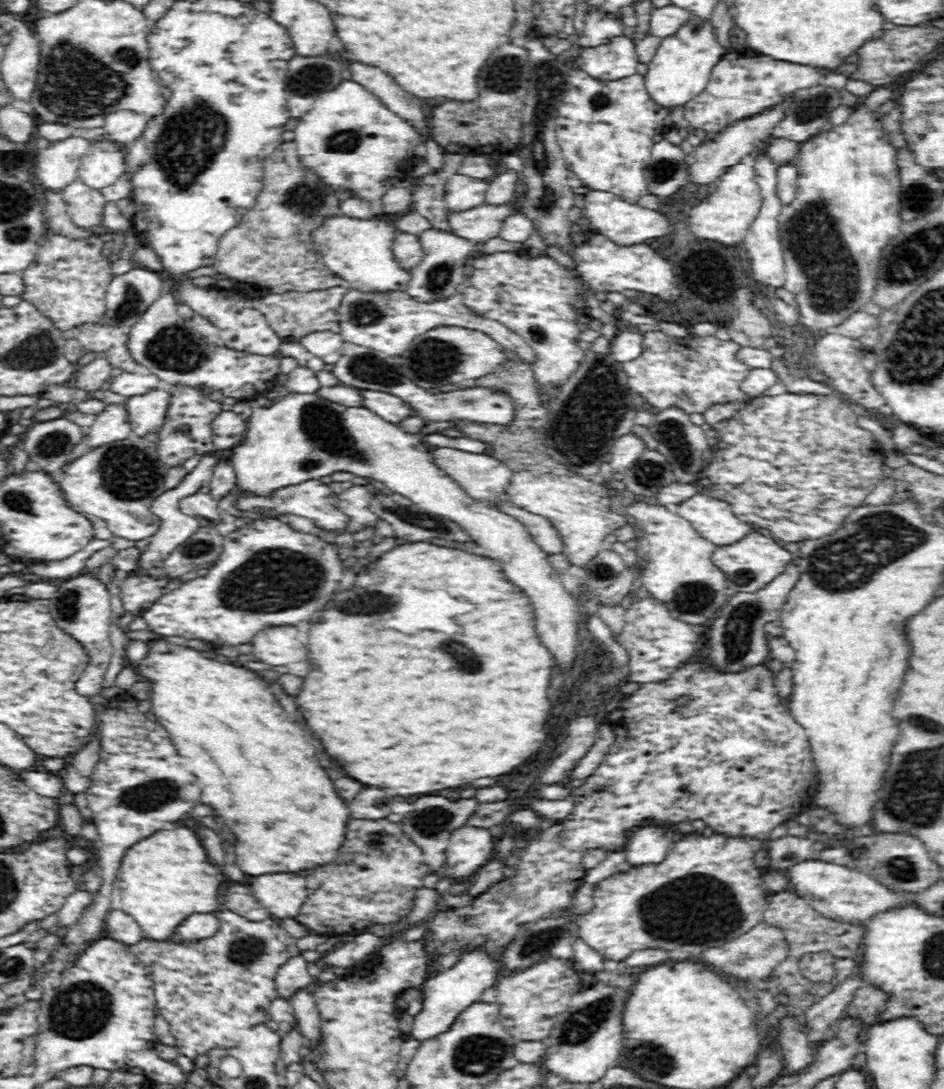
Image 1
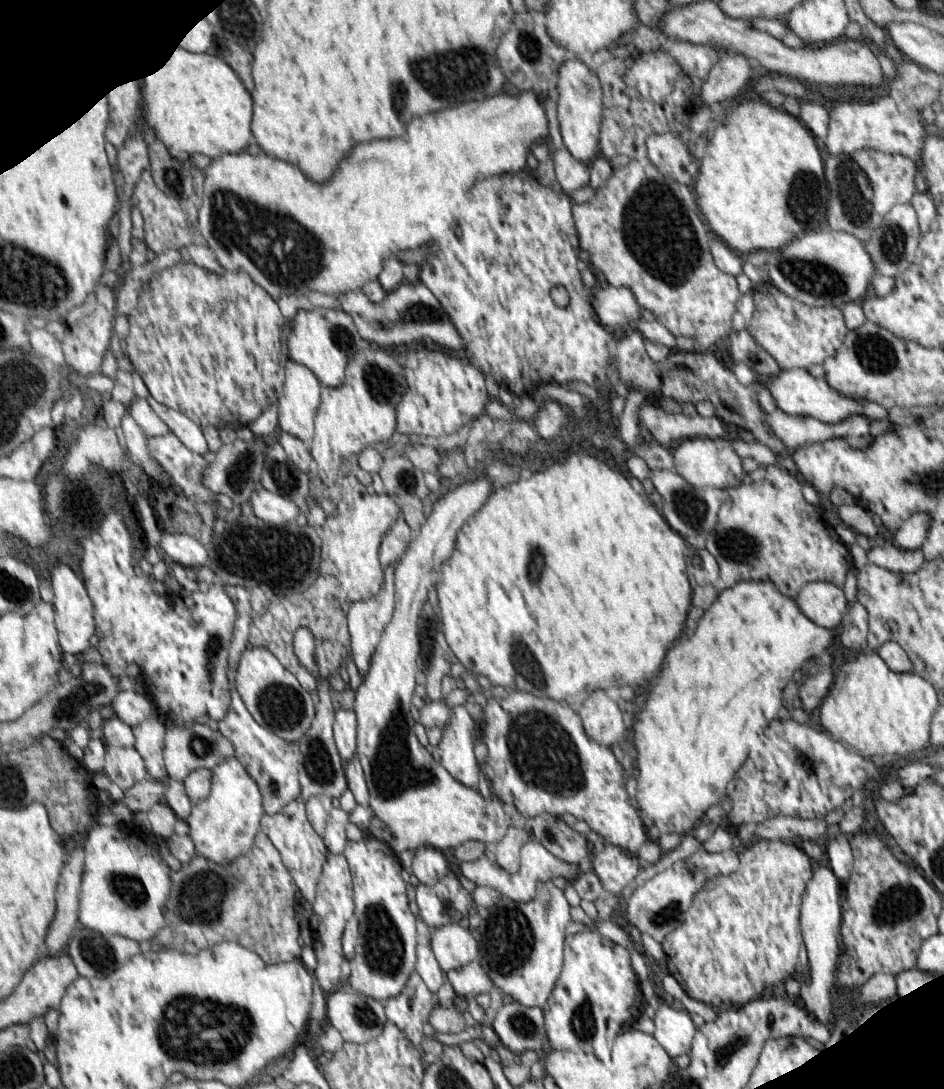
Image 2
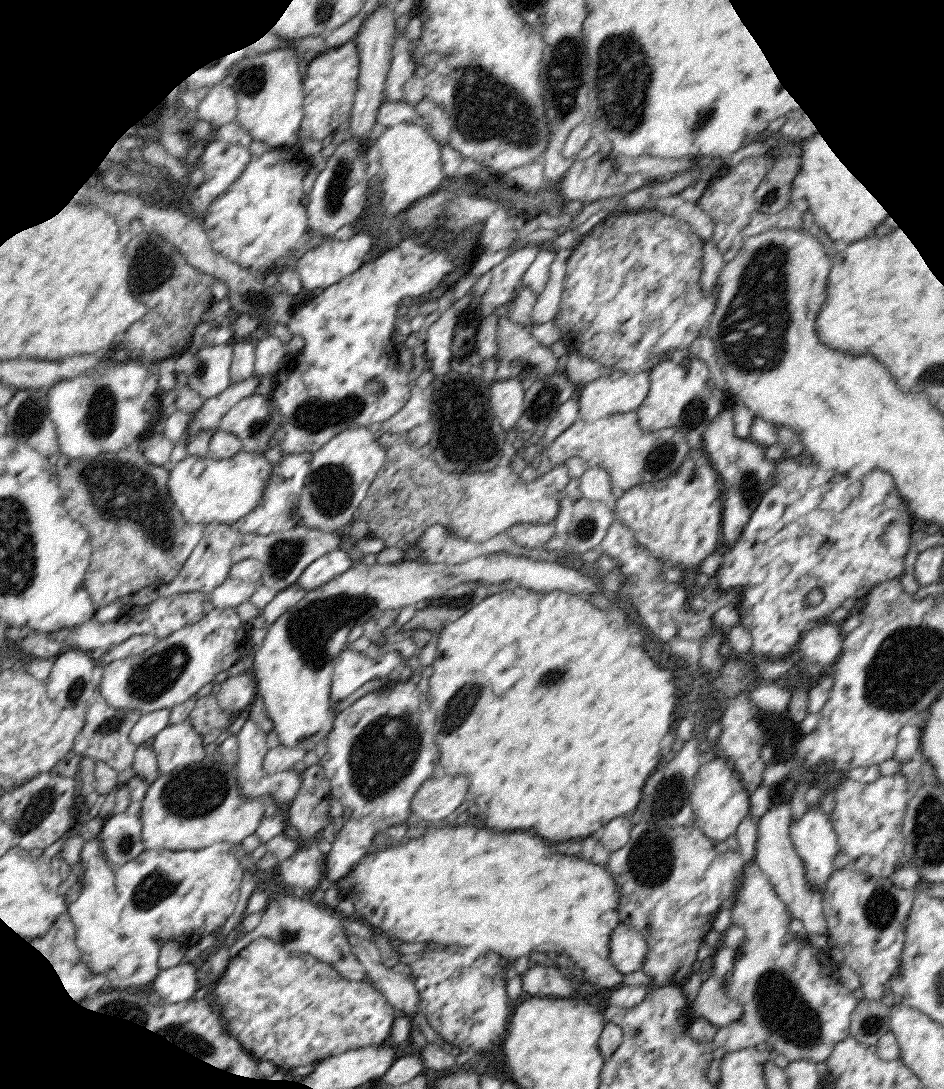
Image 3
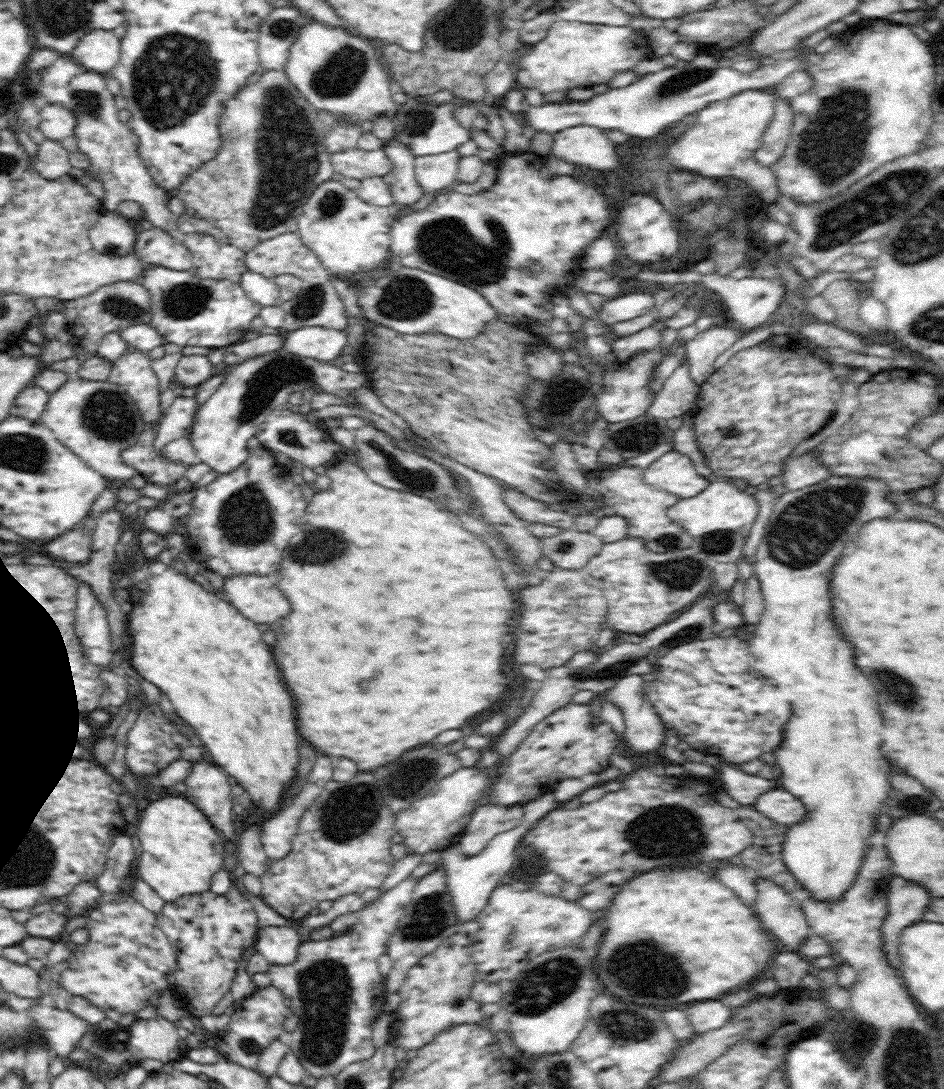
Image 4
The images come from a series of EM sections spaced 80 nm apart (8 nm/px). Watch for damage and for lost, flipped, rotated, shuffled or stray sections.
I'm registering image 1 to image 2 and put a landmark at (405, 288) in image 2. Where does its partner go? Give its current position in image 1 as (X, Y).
(762, 650)

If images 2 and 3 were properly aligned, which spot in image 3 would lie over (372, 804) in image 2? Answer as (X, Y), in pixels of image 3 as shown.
(272, 618)

